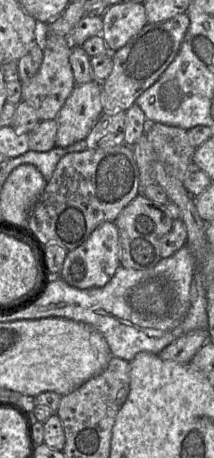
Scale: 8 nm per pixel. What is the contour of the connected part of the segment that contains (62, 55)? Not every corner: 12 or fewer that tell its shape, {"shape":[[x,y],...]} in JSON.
{"shape":[[43,35],[42,64],[21,84],[40,121],[55,120],[76,85],[68,37]]}

